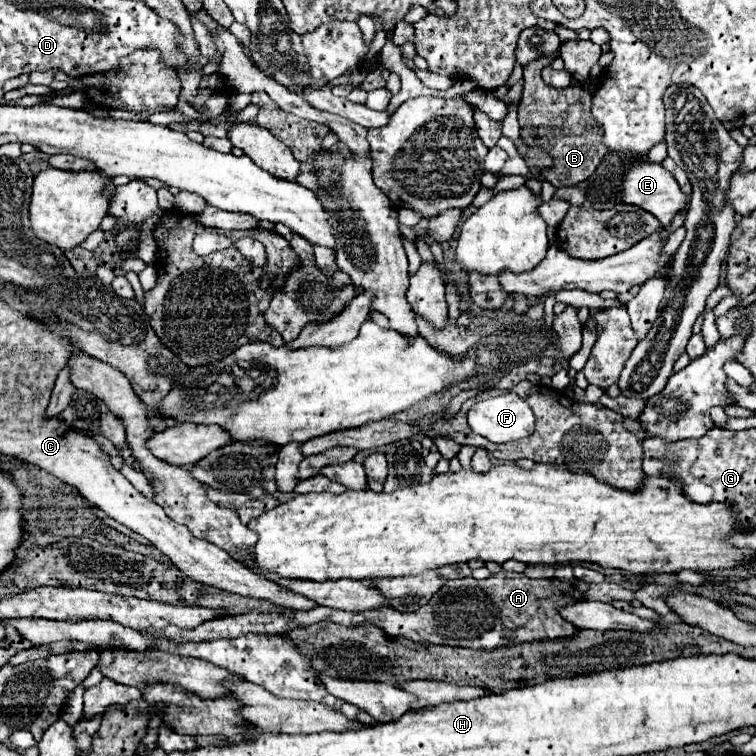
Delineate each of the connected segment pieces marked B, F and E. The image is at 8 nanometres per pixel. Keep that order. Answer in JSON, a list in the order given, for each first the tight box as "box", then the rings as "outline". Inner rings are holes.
[{"box":[517,55,609,187],"outline":[[[557,55],[541,57],[525,65],[525,89],[519,101],[517,117],[521,125],[521,139],[527,145],[539,145],[553,159],[553,167],[541,171],[543,179],[547,179],[553,187],[565,187],[585,181],[597,169],[609,149],[601,143],[601,131],[591,115],[591,93],[581,89],[581,85],[553,89],[541,79],[541,63],[553,61],[555,57]]]},{"box":[469,393,535,443],"outline":[[[507,393],[475,403],[469,409],[469,427],[493,443],[509,443],[529,437],[535,431],[535,417],[517,393]]]},{"box":[621,161,689,227],"outline":[[[635,161],[635,163],[621,163],[623,167],[623,201],[637,205],[649,213],[653,213],[663,227],[667,227],[673,219],[673,215],[677,211],[681,211],[685,207],[685,203],[689,201],[689,197],[685,193],[681,193],[677,181],[673,179],[673,175],[663,169],[661,165],[653,165],[649,161]]]}]

